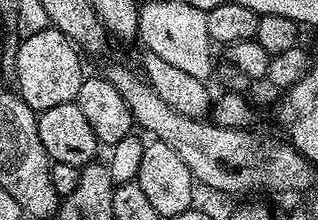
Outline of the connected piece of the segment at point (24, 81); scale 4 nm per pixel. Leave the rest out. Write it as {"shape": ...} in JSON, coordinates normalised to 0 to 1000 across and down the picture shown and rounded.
{"shape":[[[164,123],[94,168],[69,168],[57,223],[50,418],[110,505],[186,486],[186,468],[239,459],[248,395],[274,332],[255,318],[258,245],[226,186]]]}

